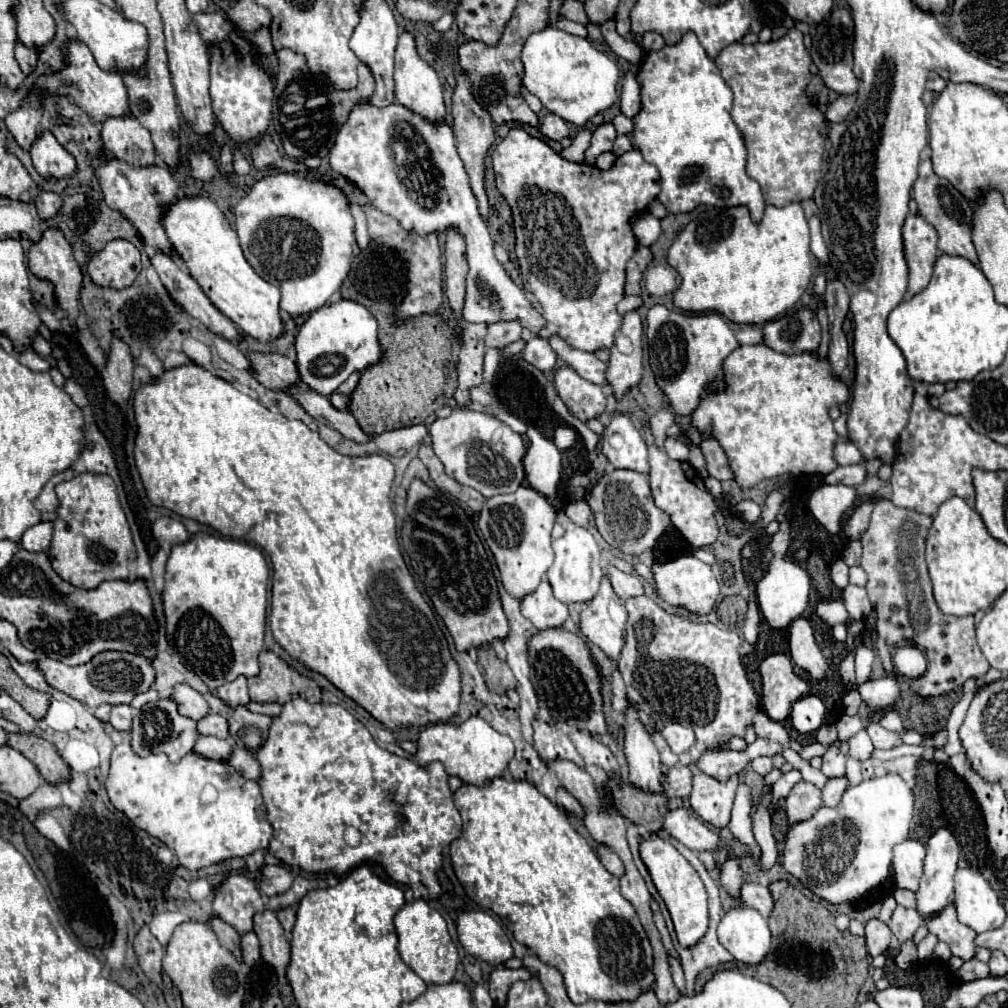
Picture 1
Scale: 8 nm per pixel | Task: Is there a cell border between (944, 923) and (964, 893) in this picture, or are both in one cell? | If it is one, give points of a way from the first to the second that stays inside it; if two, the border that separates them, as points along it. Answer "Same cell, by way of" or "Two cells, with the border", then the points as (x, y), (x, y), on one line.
Two cells, with the border (953, 902), (959, 922), (971, 927), (979, 934)

